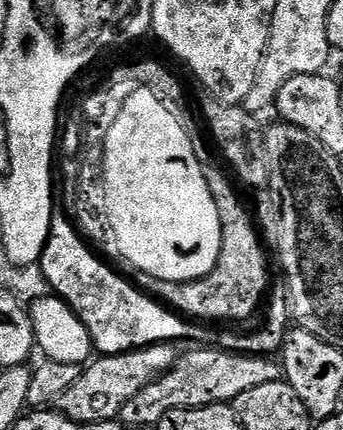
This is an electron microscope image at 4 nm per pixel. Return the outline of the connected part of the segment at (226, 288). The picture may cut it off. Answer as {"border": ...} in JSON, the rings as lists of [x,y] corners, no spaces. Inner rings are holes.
{"border":[[[209,161],[203,163],[205,181],[209,181],[209,193],[213,193],[213,201],[217,201],[217,213],[221,217],[223,226],[221,253],[217,257],[215,268],[205,277],[188,283],[165,281],[144,271],[135,271],[133,282],[139,290],[150,295],[152,299],[159,300],[170,310],[188,320],[206,321],[211,325],[239,325],[242,324],[239,323],[242,319],[249,318],[258,307],[260,310],[268,294],[267,255],[263,252],[259,231],[255,228],[246,205],[239,200],[239,195],[235,192],[236,184],[234,182],[231,184],[227,180],[228,172],[222,166],[220,167]],[[203,319],[208,319],[208,321]]]}

